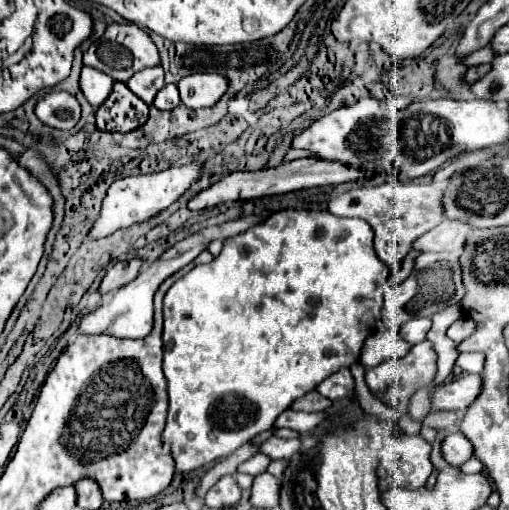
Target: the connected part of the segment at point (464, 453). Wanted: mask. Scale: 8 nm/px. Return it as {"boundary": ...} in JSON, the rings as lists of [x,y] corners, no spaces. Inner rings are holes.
{"boundary":[[[460,431],[448,433],[442,441],[442,455],[450,465],[460,467],[472,457],[472,443]]]}

